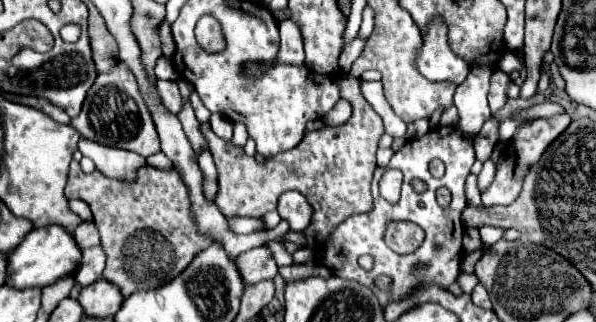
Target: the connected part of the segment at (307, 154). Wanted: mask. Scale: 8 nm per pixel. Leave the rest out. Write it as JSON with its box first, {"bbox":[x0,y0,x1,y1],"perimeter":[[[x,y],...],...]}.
{"bbox":[200,74,384,250],"perimeter":[[[342,74],[340,92],[342,98],[352,98],[354,106],[352,118],[346,124],[338,128],[324,126],[320,130],[306,132],[298,146],[294,146],[290,152],[280,152],[278,156],[274,156],[274,160],[264,160],[264,164],[258,164],[252,156],[244,152],[244,148],[238,148],[232,142],[218,138],[210,130],[210,124],[200,126],[202,134],[208,138],[210,152],[218,168],[220,190],[216,196],[216,204],[224,216],[258,218],[277,209],[278,196],[282,192],[298,190],[314,208],[312,222],[306,228],[306,242],[308,248],[316,250],[330,238],[330,234],[342,220],[346,220],[352,214],[370,212],[370,182],[376,170],[376,148],[380,136],[384,134],[384,126],[382,118],[364,100],[358,78]]]}

